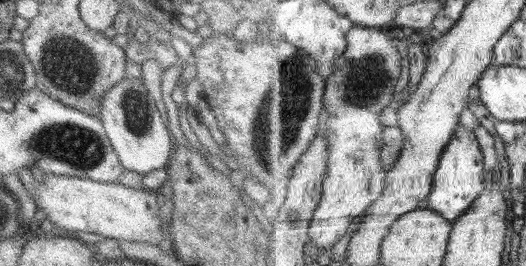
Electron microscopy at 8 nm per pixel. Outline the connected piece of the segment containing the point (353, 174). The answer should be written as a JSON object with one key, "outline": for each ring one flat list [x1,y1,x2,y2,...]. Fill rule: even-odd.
{"outline":[[354,25,347,33,347,48,336,60,334,73,327,77,323,103,327,110,328,178,323,199,309,227,311,250,331,248,338,243,352,221,380,200,386,188,387,170,380,161,384,127,380,114,395,100,400,79,402,53,389,33,380,28]]}

